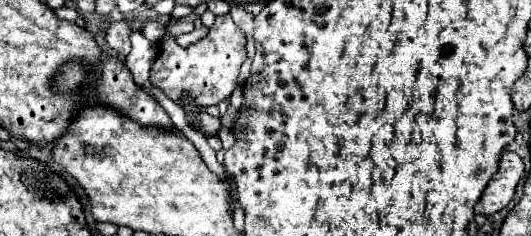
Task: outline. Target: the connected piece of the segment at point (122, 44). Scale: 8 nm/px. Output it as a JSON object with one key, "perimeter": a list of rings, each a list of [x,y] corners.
{"perimeter":[[[126,21],[110,23],[110,27],[106,29],[106,41],[120,57],[126,57],[132,49],[130,47],[130,25]]]}

